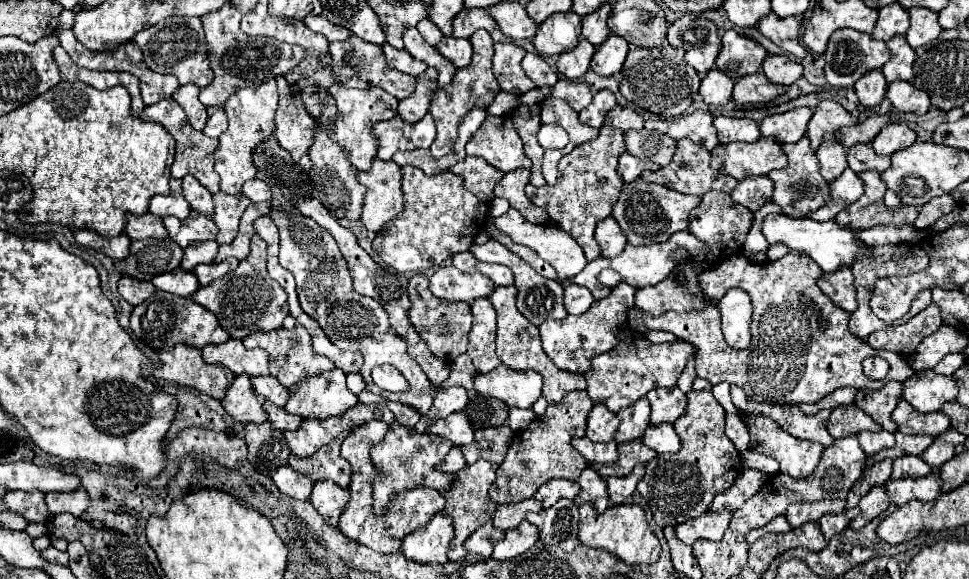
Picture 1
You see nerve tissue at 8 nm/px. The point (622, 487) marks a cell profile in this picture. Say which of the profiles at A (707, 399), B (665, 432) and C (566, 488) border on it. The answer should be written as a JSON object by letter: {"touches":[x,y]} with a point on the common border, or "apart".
{"A":{"touches":[641,478]},"B":"apart","C":"apart"}

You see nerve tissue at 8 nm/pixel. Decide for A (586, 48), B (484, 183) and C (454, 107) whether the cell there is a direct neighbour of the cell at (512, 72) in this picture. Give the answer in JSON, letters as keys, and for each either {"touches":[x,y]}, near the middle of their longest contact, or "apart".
{"A":"apart","B":"apart","C":{"touches":[492,69]}}

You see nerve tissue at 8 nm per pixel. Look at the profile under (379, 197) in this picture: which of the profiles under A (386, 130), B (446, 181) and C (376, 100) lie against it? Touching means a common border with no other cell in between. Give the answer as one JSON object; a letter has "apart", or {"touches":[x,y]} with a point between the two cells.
{"A":{"touches":[383,159]},"B":{"touches":[402,198]},"C":{"touches":[370,165]}}

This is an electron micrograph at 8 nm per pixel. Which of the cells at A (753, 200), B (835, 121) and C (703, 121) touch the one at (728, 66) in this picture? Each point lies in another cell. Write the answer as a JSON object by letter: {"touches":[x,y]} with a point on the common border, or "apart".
{"A":"apart","B":"apart","C":"apart"}

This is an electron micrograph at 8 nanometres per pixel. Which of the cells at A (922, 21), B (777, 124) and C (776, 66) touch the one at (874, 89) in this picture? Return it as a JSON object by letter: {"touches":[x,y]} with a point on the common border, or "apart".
{"A":"apart","B":"apart","C":"apart"}

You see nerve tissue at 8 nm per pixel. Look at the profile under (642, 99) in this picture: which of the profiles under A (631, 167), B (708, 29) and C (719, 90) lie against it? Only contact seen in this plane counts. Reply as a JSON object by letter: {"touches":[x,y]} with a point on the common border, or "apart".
{"A":"apart","B":{"touches":[684,58]},"C":{"touches":[700,83]}}

